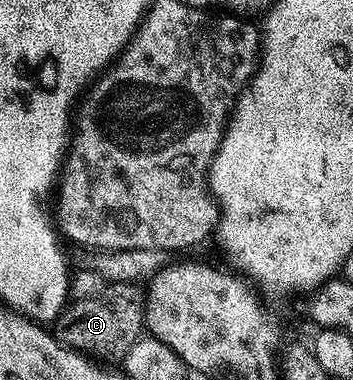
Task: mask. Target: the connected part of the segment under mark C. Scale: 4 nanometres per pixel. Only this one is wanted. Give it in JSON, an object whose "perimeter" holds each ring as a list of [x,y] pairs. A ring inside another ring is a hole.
{"perimeter":[[[111,282],[98,295],[71,301],[58,315],[52,330],[58,341],[71,350],[88,352],[89,357],[95,360],[114,364],[126,355],[128,348],[132,348],[138,338],[143,337],[147,301],[141,285]]]}

